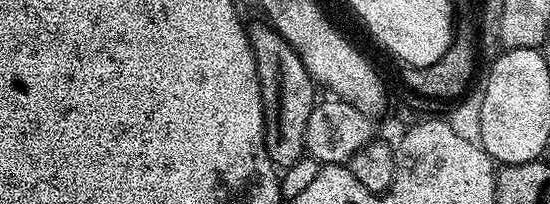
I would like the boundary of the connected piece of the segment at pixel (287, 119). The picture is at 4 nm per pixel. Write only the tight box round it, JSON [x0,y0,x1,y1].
[250,23,317,170]

